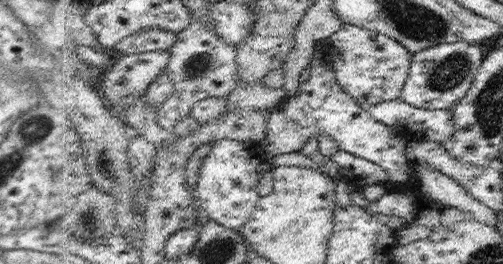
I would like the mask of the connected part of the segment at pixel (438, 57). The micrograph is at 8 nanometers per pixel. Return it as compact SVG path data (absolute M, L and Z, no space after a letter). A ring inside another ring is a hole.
M465 40L441 43L421 51L414 55L411 77L403 92L403 98L415 107L454 110L470 94L485 61L485 49L481 47L481 43Z

